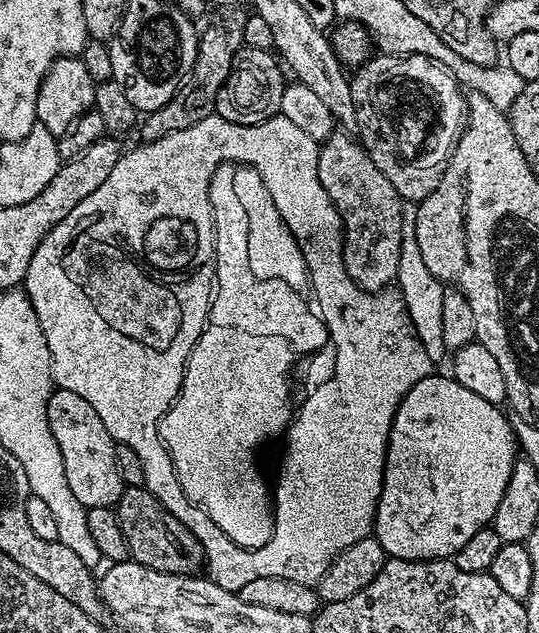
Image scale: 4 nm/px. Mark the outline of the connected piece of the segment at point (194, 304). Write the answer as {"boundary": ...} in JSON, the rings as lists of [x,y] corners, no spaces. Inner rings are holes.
{"boundary":[[[215,112],[211,116],[207,116],[207,120],[199,120],[199,124],[191,124],[191,128],[173,130],[167,136],[155,139],[154,142],[145,142],[140,145],[134,150],[126,149],[122,153],[121,158],[115,164],[115,169],[111,171],[111,176],[107,176],[107,180],[103,180],[103,184],[99,184],[99,188],[95,188],[95,192],[91,192],[91,196],[87,196],[87,200],[75,204],[75,208],[71,208],[67,217],[59,224],[55,224],[55,228],[51,228],[51,232],[47,232],[47,236],[39,244],[39,248],[35,248],[35,256],[31,256],[31,264],[27,268],[23,289],[35,308],[35,314],[39,316],[39,324],[43,328],[43,334],[47,336],[47,346],[53,361],[53,381],[60,389],[70,390],[76,392],[78,396],[83,396],[83,400],[87,400],[87,404],[91,404],[91,408],[95,408],[95,413],[98,414],[99,420],[103,420],[107,432],[111,432],[114,442],[127,444],[127,448],[131,448],[139,455],[139,461],[143,464],[145,489],[153,493],[155,500],[159,500],[159,504],[163,504],[163,508],[167,512],[171,512],[171,516],[175,516],[175,520],[182,522],[192,532],[195,540],[199,540],[199,544],[205,553],[204,569],[207,571],[210,582],[219,584],[219,588],[234,592],[240,592],[243,584],[248,584],[250,580],[260,580],[263,576],[283,576],[283,580],[316,584],[323,576],[323,572],[327,572],[327,568],[331,568],[331,564],[344,550],[351,548],[351,544],[373,534],[373,522],[377,518],[377,505],[383,488],[389,433],[391,432],[391,424],[395,420],[395,412],[399,408],[403,396],[407,396],[407,392],[411,392],[411,388],[415,388],[415,384],[419,384],[419,380],[423,380],[427,375],[434,373],[435,363],[420,342],[415,326],[412,324],[411,316],[408,315],[407,304],[404,303],[396,289],[386,288],[376,292],[361,290],[353,283],[351,276],[347,276],[343,264],[345,227],[341,224],[341,217],[331,200],[331,196],[327,196],[323,184],[319,184],[319,152],[321,147],[318,142],[311,140],[311,136],[303,133],[296,124],[291,124],[291,120],[278,116],[263,120],[254,126],[244,126],[243,124],[231,124],[231,120],[223,120]],[[223,162],[239,162],[243,166],[254,167],[264,180],[267,192],[279,212],[279,216],[288,218],[290,226],[293,226],[293,229],[297,231],[297,237],[301,238],[301,245],[305,247],[305,254],[309,260],[309,270],[313,271],[313,275],[309,278],[311,294],[315,299],[316,309],[325,322],[325,327],[329,330],[331,349],[337,353],[333,375],[326,382],[317,382],[314,385],[315,388],[306,396],[305,403],[302,406],[300,403],[296,407],[293,421],[287,427],[287,433],[284,435],[284,438],[286,437],[285,459],[281,462],[281,475],[277,478],[277,486],[275,482],[273,535],[271,540],[267,540],[267,544],[263,544],[263,548],[258,550],[245,550],[239,544],[229,542],[227,536],[223,536],[220,528],[211,521],[211,516],[207,516],[207,512],[203,512],[203,508],[196,506],[185,495],[179,480],[175,476],[171,456],[161,439],[163,416],[169,410],[169,405],[177,399],[177,394],[183,384],[187,360],[191,356],[191,352],[197,348],[201,333],[205,331],[205,327],[211,318],[215,279],[217,277],[217,236],[213,232],[213,209],[209,203],[209,181],[213,179],[213,173],[221,167]]]}

